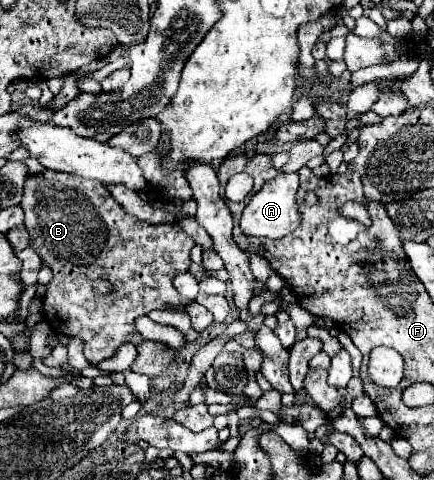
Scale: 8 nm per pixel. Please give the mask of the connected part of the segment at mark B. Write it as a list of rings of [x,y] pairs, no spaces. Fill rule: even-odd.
[[[45,169],[41,173],[29,175],[25,179],[21,207],[25,211],[25,227],[29,233],[31,247],[39,253],[43,263],[53,271],[53,279],[47,285],[47,293],[43,297],[45,319],[49,321],[53,331],[83,339],[85,357],[93,365],[113,357],[119,345],[127,341],[135,343],[139,351],[137,361],[131,365],[135,373],[145,373],[151,377],[153,373],[161,373],[165,365],[171,365],[173,353],[165,351],[161,343],[143,341],[133,321],[141,315],[147,315],[151,309],[185,307],[189,303],[187,299],[181,299],[173,289],[173,277],[189,269],[191,265],[189,251],[195,245],[195,241],[187,233],[183,233],[183,229],[177,225],[159,225],[159,235],[157,235],[155,225],[137,221],[135,217],[127,215],[123,207],[113,199],[109,189],[105,185],[99,185],[99,181],[81,181],[69,173],[59,173],[59,171]],[[95,279],[107,279],[113,285],[113,291],[107,295],[93,293],[91,281]]]

